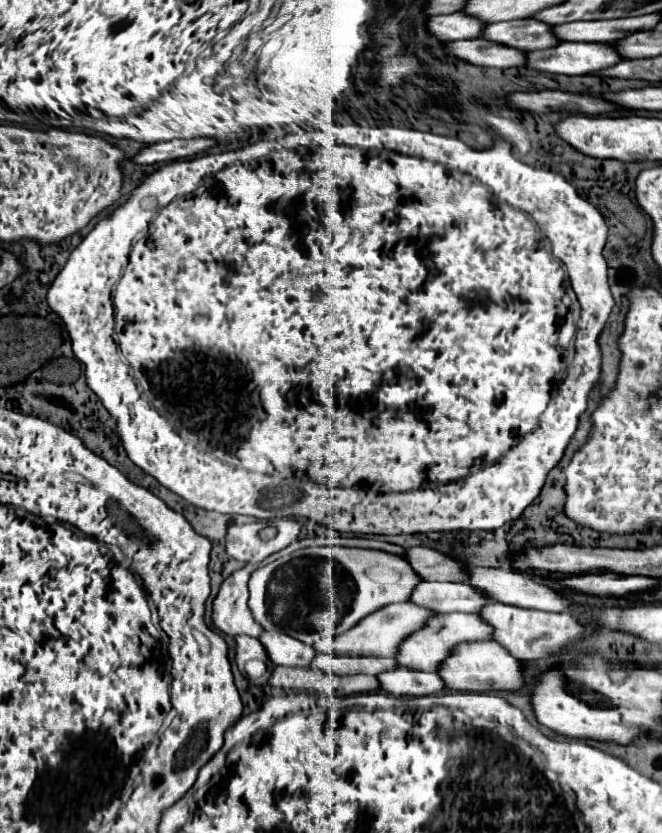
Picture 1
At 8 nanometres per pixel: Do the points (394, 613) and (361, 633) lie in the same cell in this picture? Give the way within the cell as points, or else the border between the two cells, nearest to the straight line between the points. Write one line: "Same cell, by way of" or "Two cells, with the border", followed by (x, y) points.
Same cell, by way of (376, 620)

